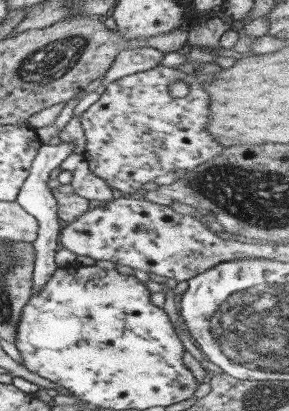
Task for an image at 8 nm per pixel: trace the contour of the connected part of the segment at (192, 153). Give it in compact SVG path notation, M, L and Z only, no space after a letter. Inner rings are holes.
M159 64L159 67L149 69L149 71L133 73L133 75L125 75L125 77L121 77L121 79L107 86L105 92L101 94L101 97L99 97L99 100L93 103L80 118L85 137L87 138L83 157L87 160L91 171L93 171L95 175L101 177L101 179L104 179L107 182L107 185L109 185L109 187L115 191L116 195L119 196L125 195L134 197L139 192L143 191L143 185L147 185L147 183L156 183L156 185L169 185L170 183L175 183L175 181L190 169L217 157L217 155L221 155L221 153L225 153L226 150L221 146L221 142L215 141L215 137L211 137L205 129L209 121L207 93L201 89L201 85L199 85L199 81L195 75L186 69L169 68ZM177 81L189 85L189 93L185 97L173 97L173 95L169 93L169 86L173 85L173 83L177 83Z

